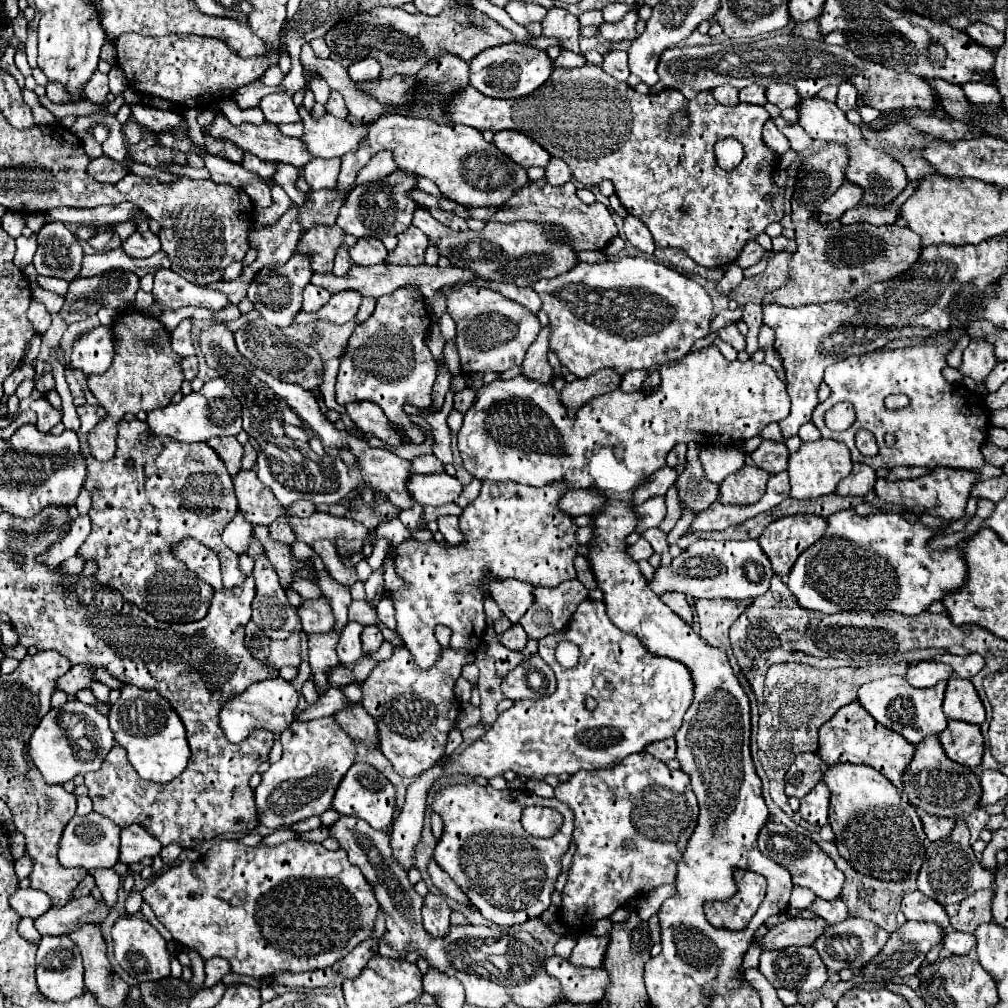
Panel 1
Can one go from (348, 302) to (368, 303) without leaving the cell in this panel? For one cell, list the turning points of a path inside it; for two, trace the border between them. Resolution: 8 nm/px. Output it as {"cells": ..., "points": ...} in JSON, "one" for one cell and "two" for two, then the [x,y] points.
{"cells":"two","points":[[354,320],[354,317],[357,315],[359,306],[361,305],[363,296]]}

